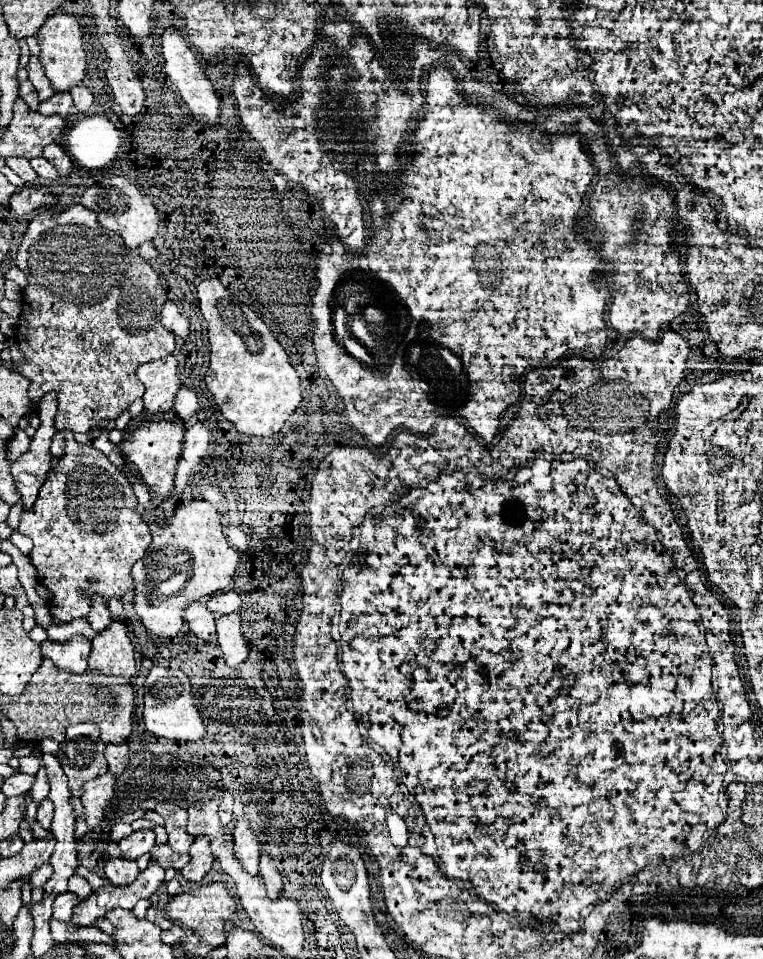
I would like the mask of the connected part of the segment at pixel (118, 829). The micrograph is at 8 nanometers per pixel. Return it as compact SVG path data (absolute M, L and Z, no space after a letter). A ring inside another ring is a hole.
M117 823L117 825L111 829L111 833L109 833L107 841L119 843L119 841L121 841L123 837L127 837L131 831L133 831L133 829L131 829L131 825L125 825L125 823Z

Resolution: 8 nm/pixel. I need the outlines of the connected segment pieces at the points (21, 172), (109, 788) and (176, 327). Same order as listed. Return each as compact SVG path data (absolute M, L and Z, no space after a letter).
M17 157L17 159L7 159L7 167L11 171L15 171L27 185L31 185L35 179L37 179L37 173L31 169L29 161L23 159L23 157Z
M109 771L85 783L85 793L81 801L85 807L85 817L89 827L97 827L101 823L103 811L109 805L109 799L113 797L113 789L115 789L115 775Z
M167 301L165 303L165 307L163 307L163 327L165 329L169 329L169 331L173 331L177 337L181 337L181 339L187 339L189 337L189 323L195 323L195 319L187 319L183 313L181 313L181 309L173 303L173 301Z

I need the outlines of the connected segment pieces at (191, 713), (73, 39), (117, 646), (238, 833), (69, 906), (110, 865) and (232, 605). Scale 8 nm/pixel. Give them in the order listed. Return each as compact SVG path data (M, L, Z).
M153 667L147 675L146 687L143 719L149 733L165 739L177 739L177 741L197 741L199 735L205 735L205 723L199 715L199 709L195 707L193 685L181 669Z
M53 15L45 21L41 27L37 41L41 45L39 61L43 65L43 71L47 79L51 81L51 87L55 91L69 91L75 85L81 85L85 79L85 45L81 41L81 23L71 15Z
M113 621L93 637L89 669L119 677L133 677L137 673L133 643L123 621Z
M239 819L237 829L235 829L235 855L243 869L251 875L257 875L257 865L259 865L259 855L261 855L261 843L255 837L251 823L247 819Z
M67 891L63 895L55 897L55 919L69 921L73 917L73 907L77 907L83 899L79 899L75 893Z
M109 859L105 861L105 879L109 879L115 887L131 885L139 875L139 867L135 861L127 859Z
M229 591L229 593L221 593L221 595L215 595L207 601L207 607L211 613L215 615L225 615L225 613L233 613L233 611L239 611L241 609L241 599L237 593Z

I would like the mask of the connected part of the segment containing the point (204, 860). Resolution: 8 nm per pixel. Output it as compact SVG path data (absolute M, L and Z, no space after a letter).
M197 837L189 849L191 861L181 869L181 875L187 881L201 881L209 871L211 871L211 849L209 849L209 839L207 837Z

